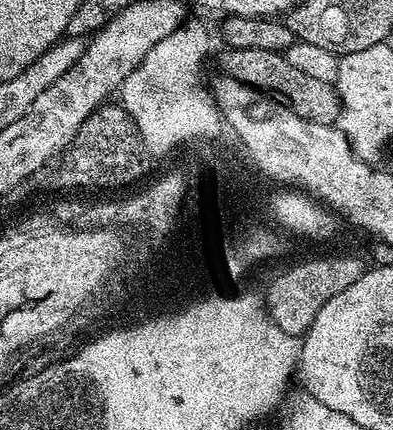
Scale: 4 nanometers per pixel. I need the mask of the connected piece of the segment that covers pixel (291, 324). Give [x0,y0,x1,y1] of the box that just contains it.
[266,254,366,336]

